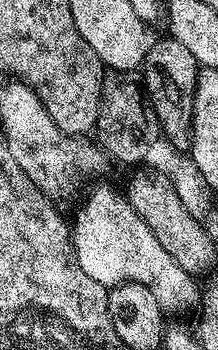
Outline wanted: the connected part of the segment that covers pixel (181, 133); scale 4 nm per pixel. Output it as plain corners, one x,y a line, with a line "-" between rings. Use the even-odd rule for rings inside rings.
172,39
165,41
154,40
149,46
149,53
143,62
143,84
155,115
159,119
159,127
164,140
170,141
179,152
188,154
193,147
193,112
195,111
195,87
197,86
197,75
199,66
195,55
183,47
183,43

